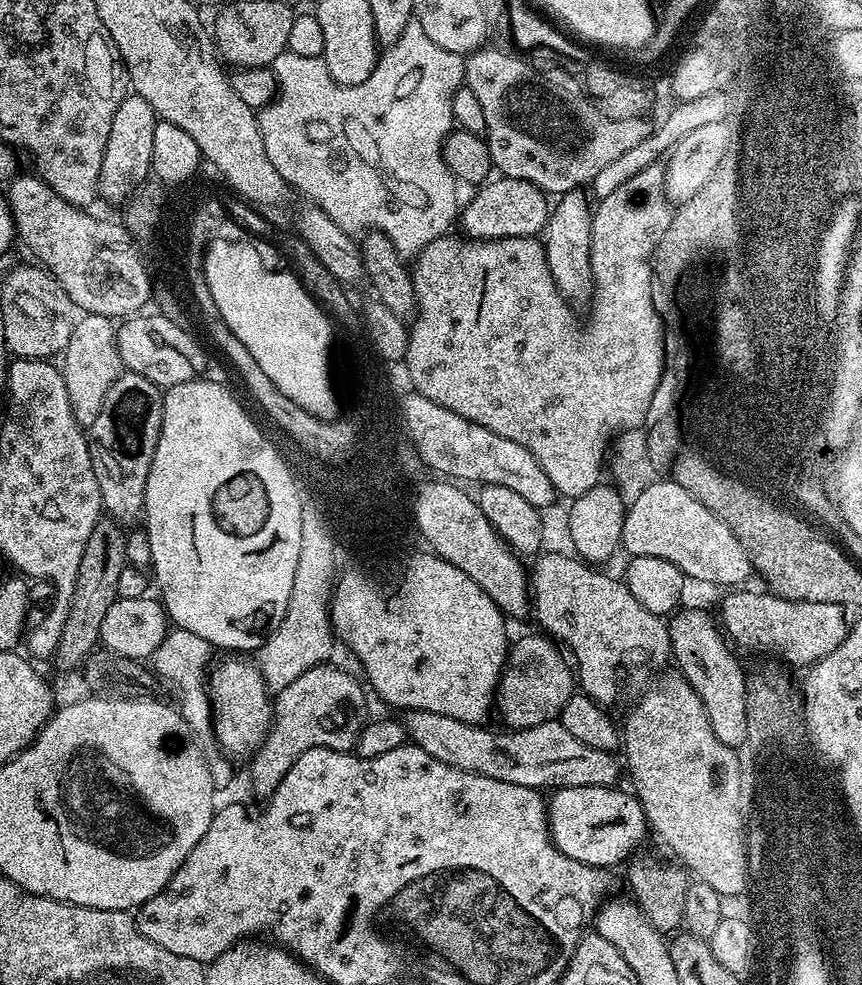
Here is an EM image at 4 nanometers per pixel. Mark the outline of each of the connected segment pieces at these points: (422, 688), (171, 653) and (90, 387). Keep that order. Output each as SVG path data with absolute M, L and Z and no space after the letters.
M434 555L431 560L412 560L412 565L408 567L408 572L402 578L402 582L400 583L400 588L398 590L385 590L384 588L375 588L374 581L372 580L364 580L364 576L359 576L356 572L352 572L351 574L344 575L344 584L340 584L340 589L336 592L336 604L330 609L330 615L332 618L332 627L334 629L335 635L338 637L339 643L340 640L345 644L346 647L349 648L350 651L353 652L354 655L360 659L360 664L364 667L364 672L368 675L367 683L370 685L372 683L372 688L377 692L378 695L381 696L382 699L385 700L388 704L393 704L394 707L400 708L399 710L407 710L409 708L413 708L414 710L430 710L434 714L446 714L446 718L458 718L458 722L466 722L467 724L475 724L477 726L483 725L485 723L484 720L488 716L488 711L491 713L494 708L494 697L496 694L496 683L500 681L500 673L504 671L504 662L508 655L508 650L510 647L510 639L508 640L508 636L504 633L504 620L506 621L505 613L501 612L500 607L495 604L488 597L488 595L480 589L479 586L473 580L470 579L466 574L462 574L462 570L458 570L458 566L452 565L448 568L450 562L444 561L442 564L436 564L436 561L440 557Z
M173 627L162 638L162 646L158 646L158 650L151 656L150 664L160 671L162 679L169 680L176 687L176 696L180 699L179 714L208 759L208 769L214 786L217 790L224 790L232 780L233 761L222 755L216 743L216 733L212 730L212 704L208 701L206 687L206 669L213 659L212 655L214 656L212 645L198 638L198 634L190 634L190 630Z
M81 315L74 326L74 334L70 334L70 342L63 350L62 371L66 382L66 394L70 394L72 413L82 426L91 426L94 418L98 418L98 410L102 410L102 402L106 398L106 392L110 390L110 386L121 374L122 365L116 345L116 329L117 325L107 316Z

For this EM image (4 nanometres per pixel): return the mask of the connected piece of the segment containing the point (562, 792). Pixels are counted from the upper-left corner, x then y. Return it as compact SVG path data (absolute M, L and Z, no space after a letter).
M620 786L557 788L551 796L547 806L552 841L566 858L574 858L574 862L615 869L615 864L631 861L641 851L640 843L650 836L640 801L631 791L623 792Z

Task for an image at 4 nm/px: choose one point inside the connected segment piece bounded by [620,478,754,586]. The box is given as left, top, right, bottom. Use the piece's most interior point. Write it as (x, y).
(663, 522)

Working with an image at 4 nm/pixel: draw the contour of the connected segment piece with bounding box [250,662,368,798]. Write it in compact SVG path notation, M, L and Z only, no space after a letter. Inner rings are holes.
M325 662L306 670L306 674L294 678L290 686L275 693L272 729L260 749L250 757L252 788L258 795L271 798L274 790L278 790L278 782L286 778L290 766L294 766L306 750L329 748L335 752L352 752L355 749L368 712L365 685L361 684L346 669Z

